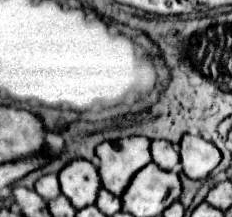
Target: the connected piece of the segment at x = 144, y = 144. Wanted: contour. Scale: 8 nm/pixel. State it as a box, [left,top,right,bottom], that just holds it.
[95,136,151,196]

